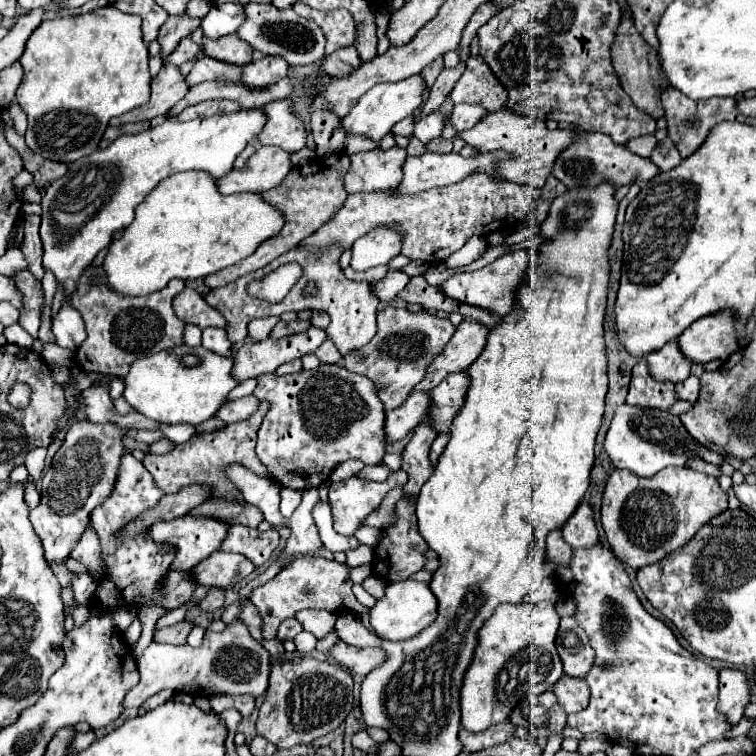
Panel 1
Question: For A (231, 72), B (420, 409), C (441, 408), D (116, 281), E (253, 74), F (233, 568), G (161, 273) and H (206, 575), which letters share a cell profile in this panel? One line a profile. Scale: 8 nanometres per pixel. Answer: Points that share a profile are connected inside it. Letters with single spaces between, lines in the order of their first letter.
A
B
C
D G
E
F H

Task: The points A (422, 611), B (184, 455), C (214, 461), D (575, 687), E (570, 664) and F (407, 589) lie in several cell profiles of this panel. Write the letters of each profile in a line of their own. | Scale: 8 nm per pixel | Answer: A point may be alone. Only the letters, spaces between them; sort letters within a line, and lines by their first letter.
A F
B C
D
E

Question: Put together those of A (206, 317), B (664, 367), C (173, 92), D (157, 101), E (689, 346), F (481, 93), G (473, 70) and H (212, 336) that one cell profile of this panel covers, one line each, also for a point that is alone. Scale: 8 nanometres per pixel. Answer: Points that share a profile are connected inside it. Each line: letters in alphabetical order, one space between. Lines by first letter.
A
B
C D
E
F G
H

